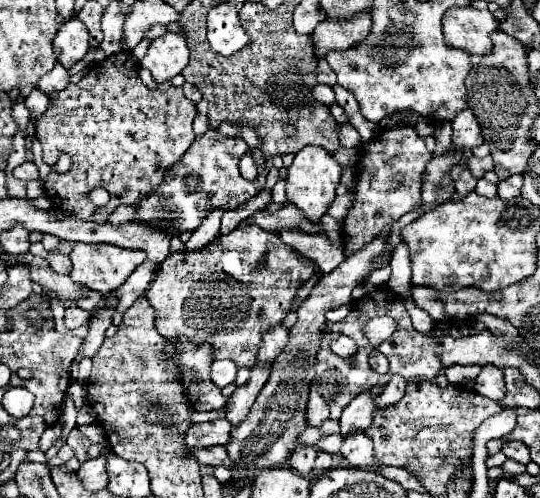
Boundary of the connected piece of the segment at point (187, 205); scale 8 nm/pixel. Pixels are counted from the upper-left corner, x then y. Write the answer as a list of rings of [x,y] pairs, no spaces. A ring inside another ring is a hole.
[[[207,130],[197,136],[191,144],[189,152],[165,172],[165,180],[145,196],[139,204],[135,204],[133,222],[149,224],[151,228],[161,228],[169,232],[169,236],[181,236],[183,232],[193,232],[213,210],[235,210],[253,198],[257,192],[265,188],[265,158],[259,148],[251,150],[241,138],[225,138],[217,130]],[[243,154],[253,154],[255,164],[259,168],[257,180],[249,182],[239,174],[239,160]],[[177,232],[177,234],[175,234]]]

